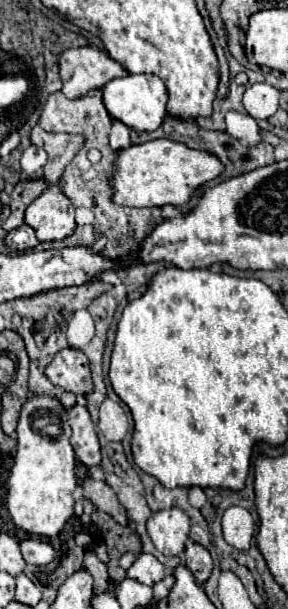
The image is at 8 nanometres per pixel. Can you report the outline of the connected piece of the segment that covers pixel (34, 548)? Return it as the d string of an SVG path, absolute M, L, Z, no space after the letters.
M39 539L21 541L21 553L29 565L47 565L55 559L53 547L45 545L45 541L39 541Z

